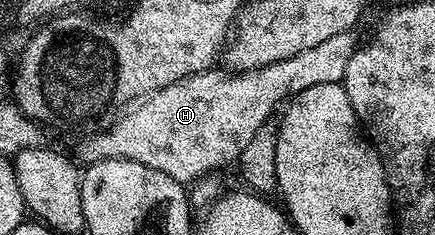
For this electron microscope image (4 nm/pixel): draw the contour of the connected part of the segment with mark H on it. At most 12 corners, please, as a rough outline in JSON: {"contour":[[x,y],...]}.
{"contour":[[352,31],[254,72],[196,72],[130,107],[78,161],[188,185],[240,161],[273,111],[339,84]]}

